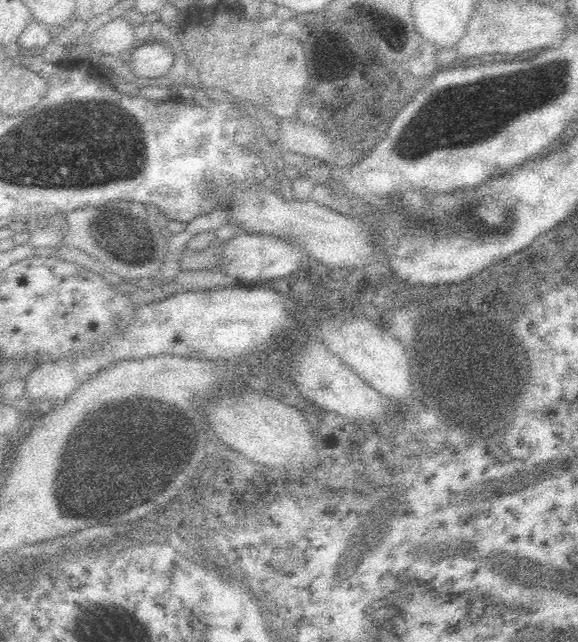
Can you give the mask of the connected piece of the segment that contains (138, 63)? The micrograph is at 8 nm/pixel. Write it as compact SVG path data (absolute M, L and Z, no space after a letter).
M138 46L132 54L132 74L144 78L162 76L172 66L172 60L174 56L166 46Z

